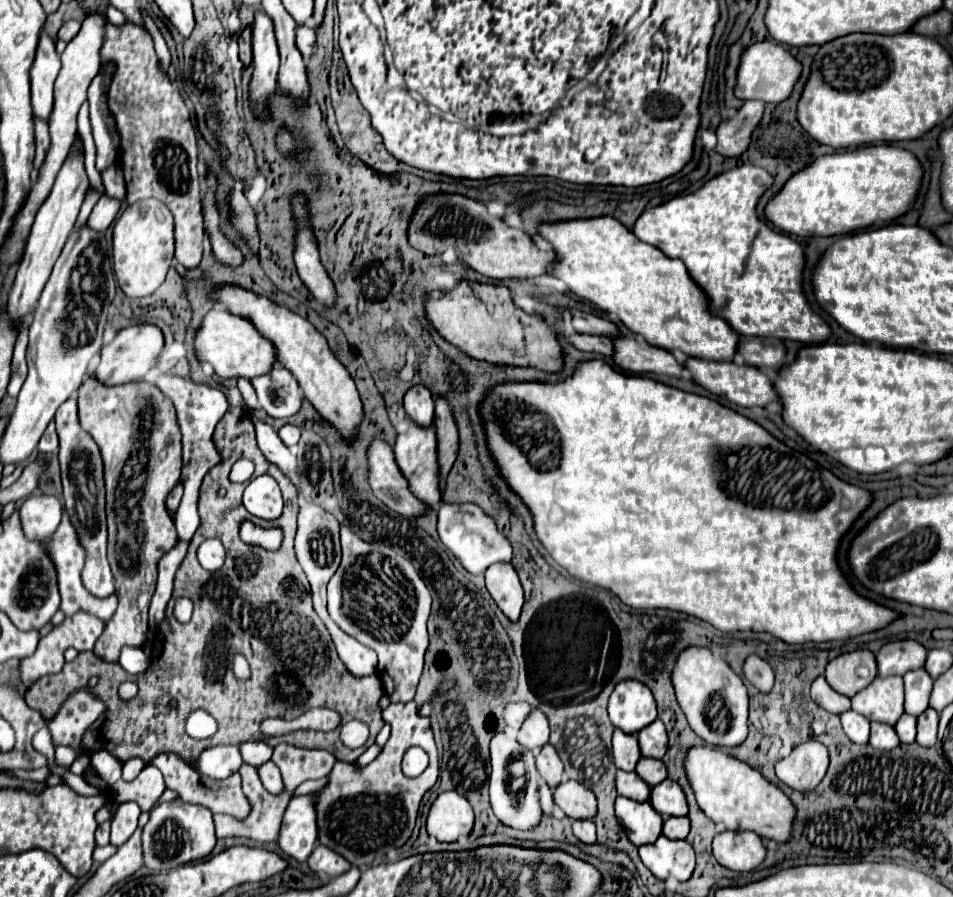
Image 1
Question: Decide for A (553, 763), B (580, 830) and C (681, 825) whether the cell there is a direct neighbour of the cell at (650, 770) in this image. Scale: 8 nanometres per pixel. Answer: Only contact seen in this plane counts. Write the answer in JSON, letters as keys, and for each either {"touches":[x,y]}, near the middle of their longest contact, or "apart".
{"A":"apart","B":"apart","C":"apart"}

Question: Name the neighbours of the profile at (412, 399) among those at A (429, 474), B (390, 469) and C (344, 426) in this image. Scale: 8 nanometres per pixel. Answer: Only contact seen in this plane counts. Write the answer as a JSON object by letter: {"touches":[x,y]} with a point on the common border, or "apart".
{"A":{"touches":[421,425]},"B":"apart","C":"apart"}

